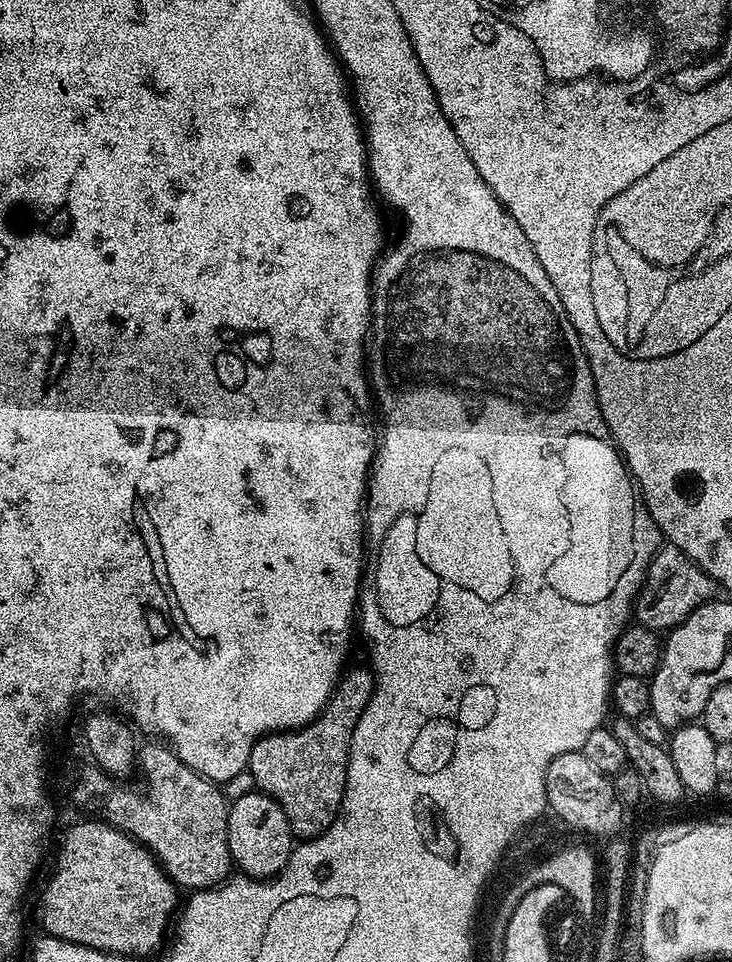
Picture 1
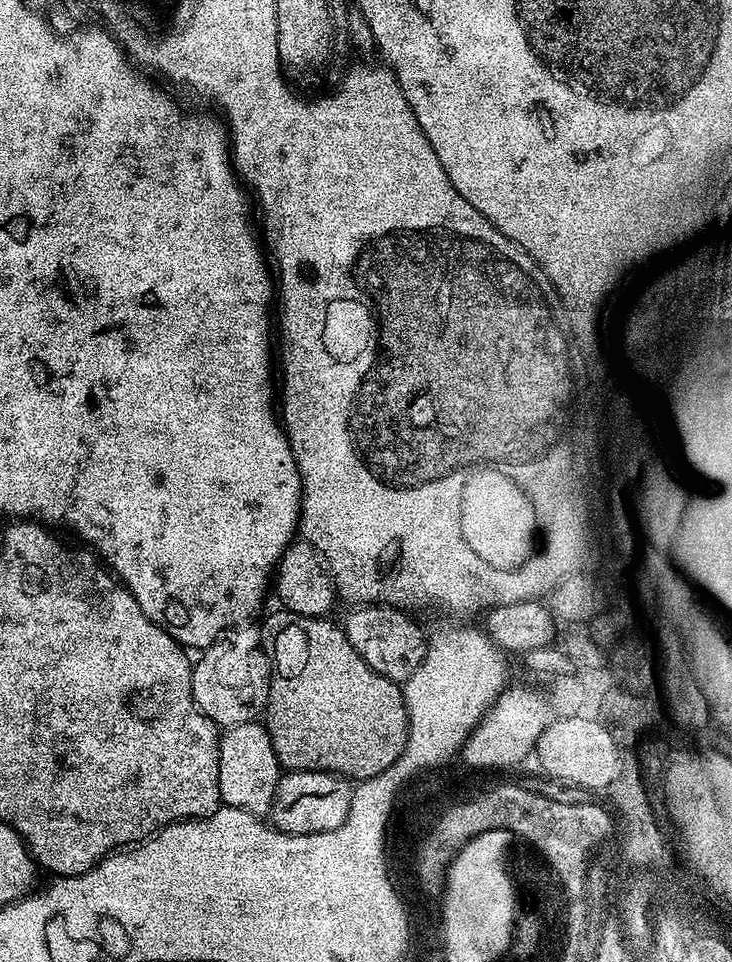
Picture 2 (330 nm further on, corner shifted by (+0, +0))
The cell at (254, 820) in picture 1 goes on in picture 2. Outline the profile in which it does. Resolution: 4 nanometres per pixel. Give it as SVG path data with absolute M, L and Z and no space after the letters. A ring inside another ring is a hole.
M288 772L281 775L273 794L271 827L277 832L286 832L289 836L333 832L346 822L353 791L353 785L347 779L327 772Z

